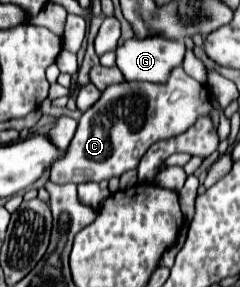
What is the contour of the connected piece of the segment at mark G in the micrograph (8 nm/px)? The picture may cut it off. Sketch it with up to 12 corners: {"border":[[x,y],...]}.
{"border":[[130,38],[116,62],[130,82],[164,84],[184,42]]}

